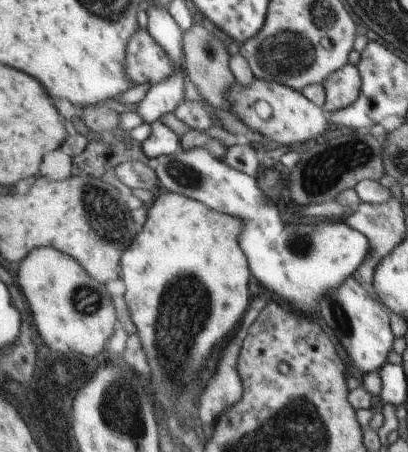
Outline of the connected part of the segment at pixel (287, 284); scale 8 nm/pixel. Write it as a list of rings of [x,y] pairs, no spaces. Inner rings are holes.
[[[194,148],[180,149],[170,156],[159,156],[158,166],[155,168],[160,189],[167,192],[180,193],[188,198],[204,204],[205,207],[236,216],[244,222],[244,230],[240,234],[240,248],[248,256],[252,276],[272,294],[282,298],[284,302],[292,304],[300,314],[314,314],[320,310],[320,298],[330,296],[348,276],[353,276],[365,260],[370,243],[364,234],[350,228],[344,219],[340,222],[320,222],[319,224],[306,224],[300,230],[292,228],[282,222],[276,204],[266,198],[260,190],[256,179],[245,172],[232,168],[224,159],[220,159],[208,149]]]

